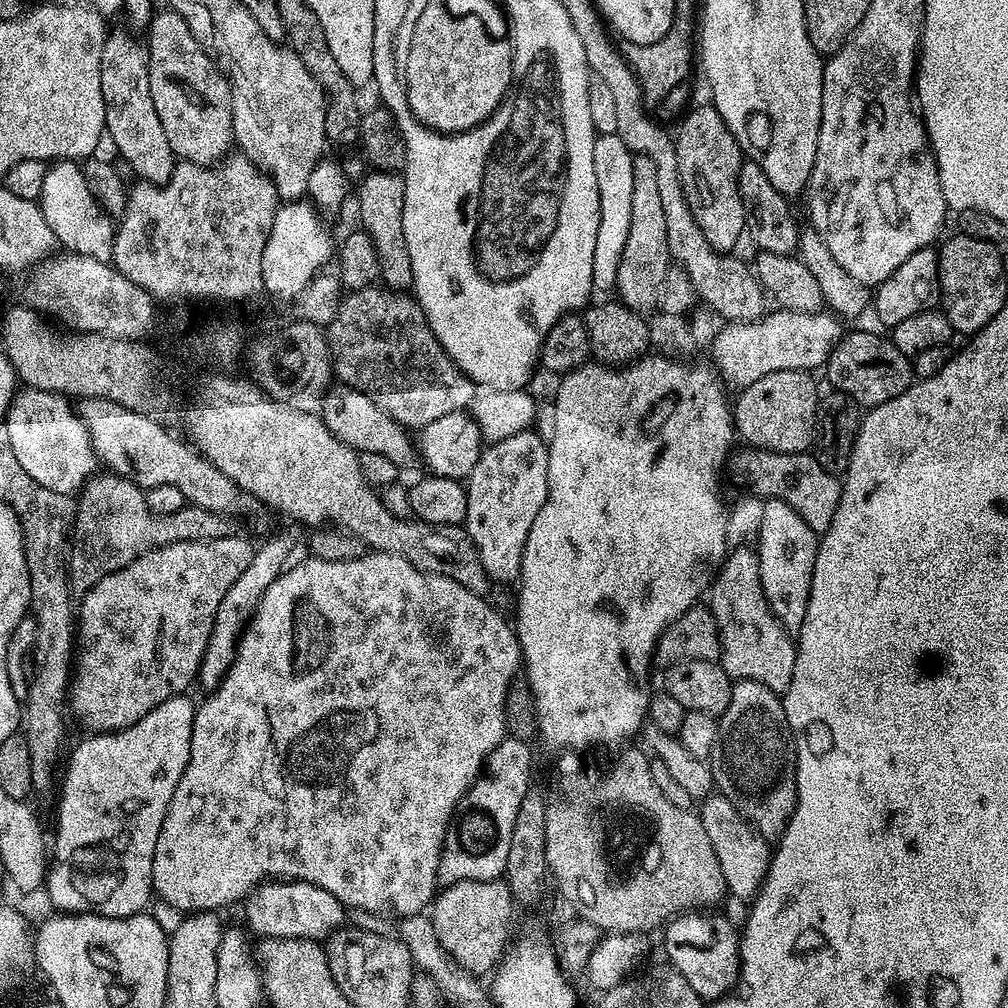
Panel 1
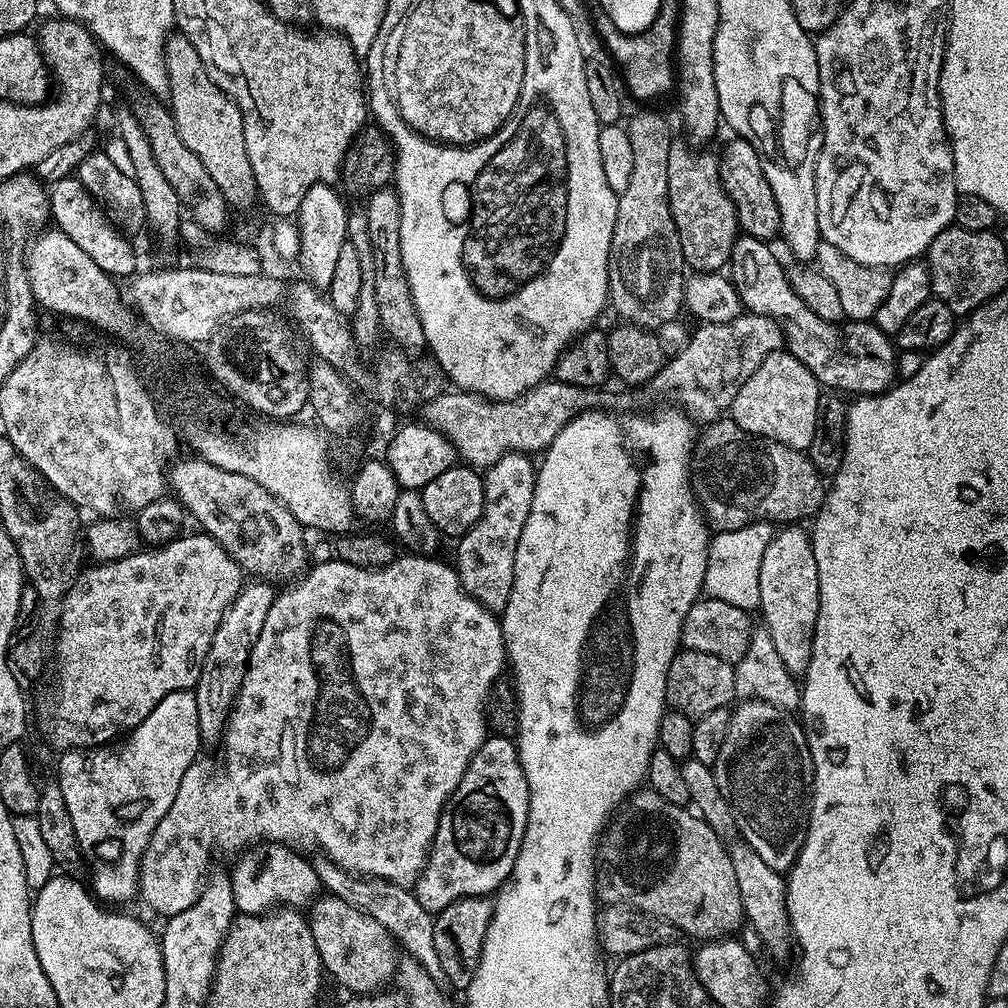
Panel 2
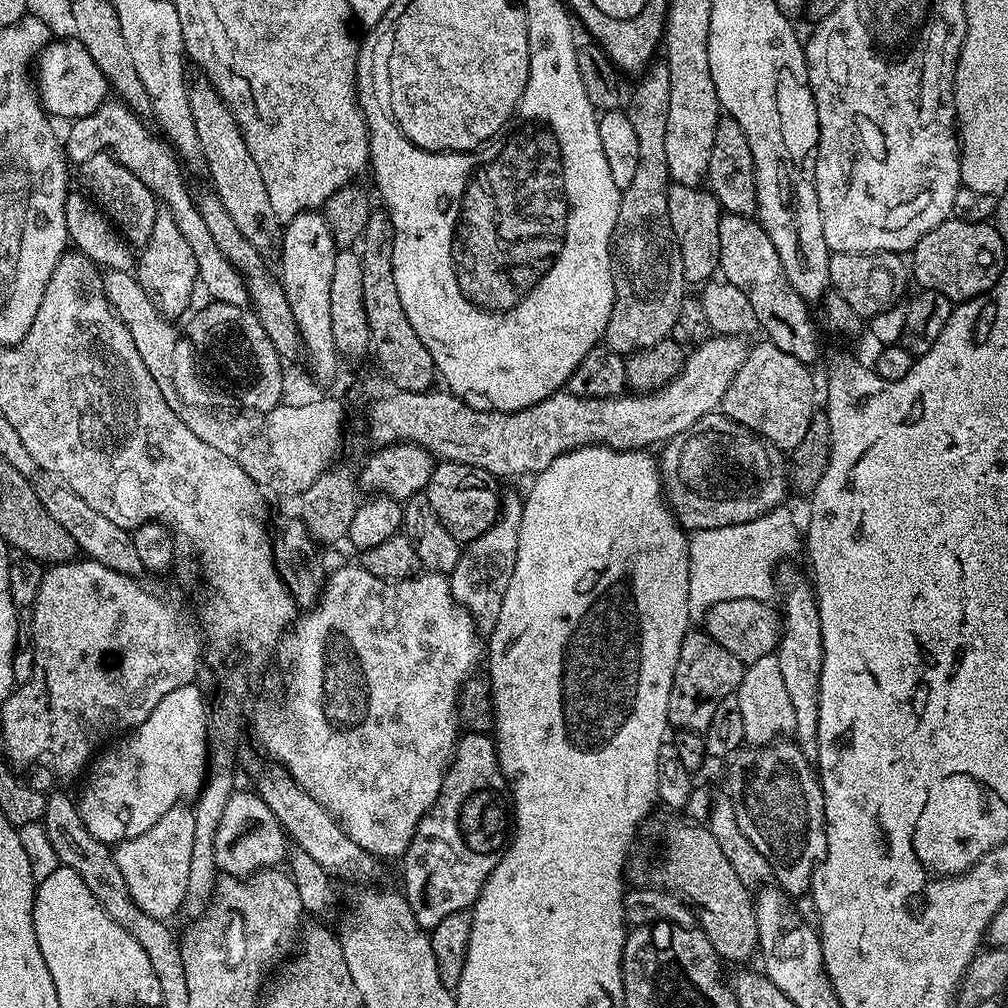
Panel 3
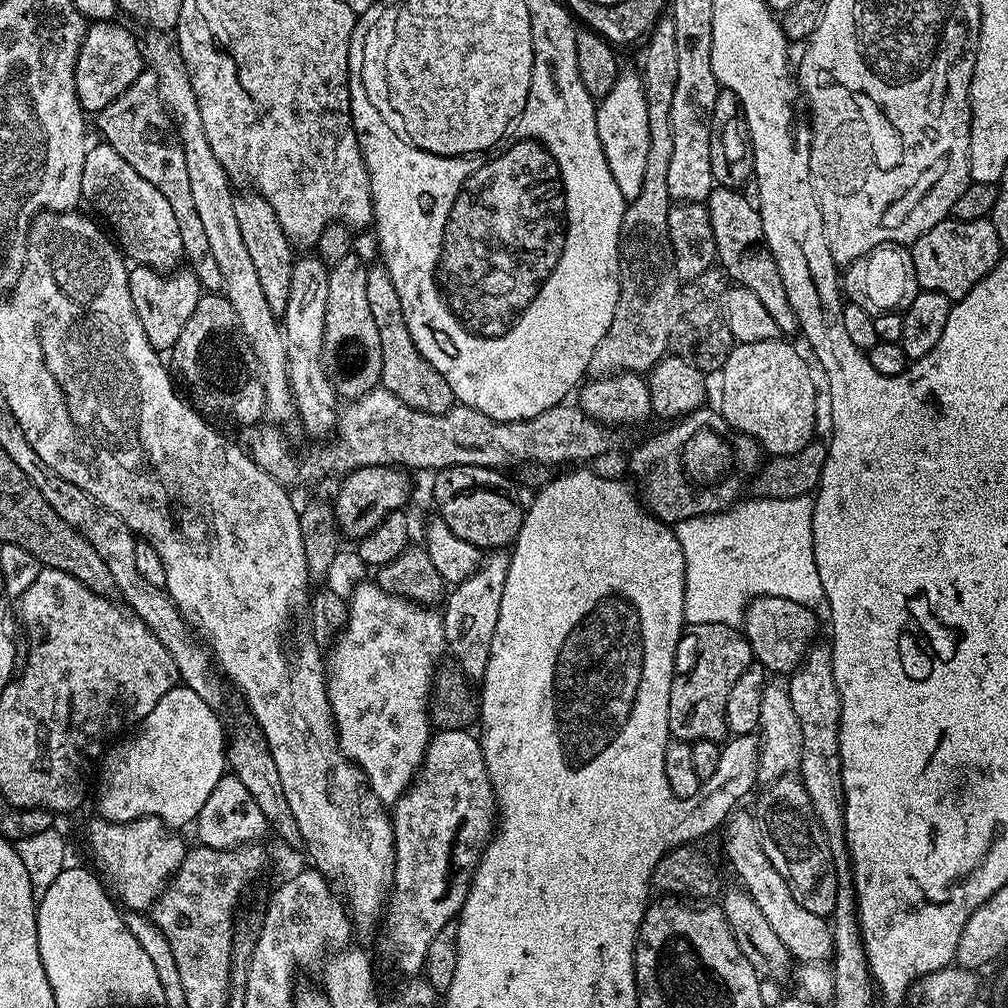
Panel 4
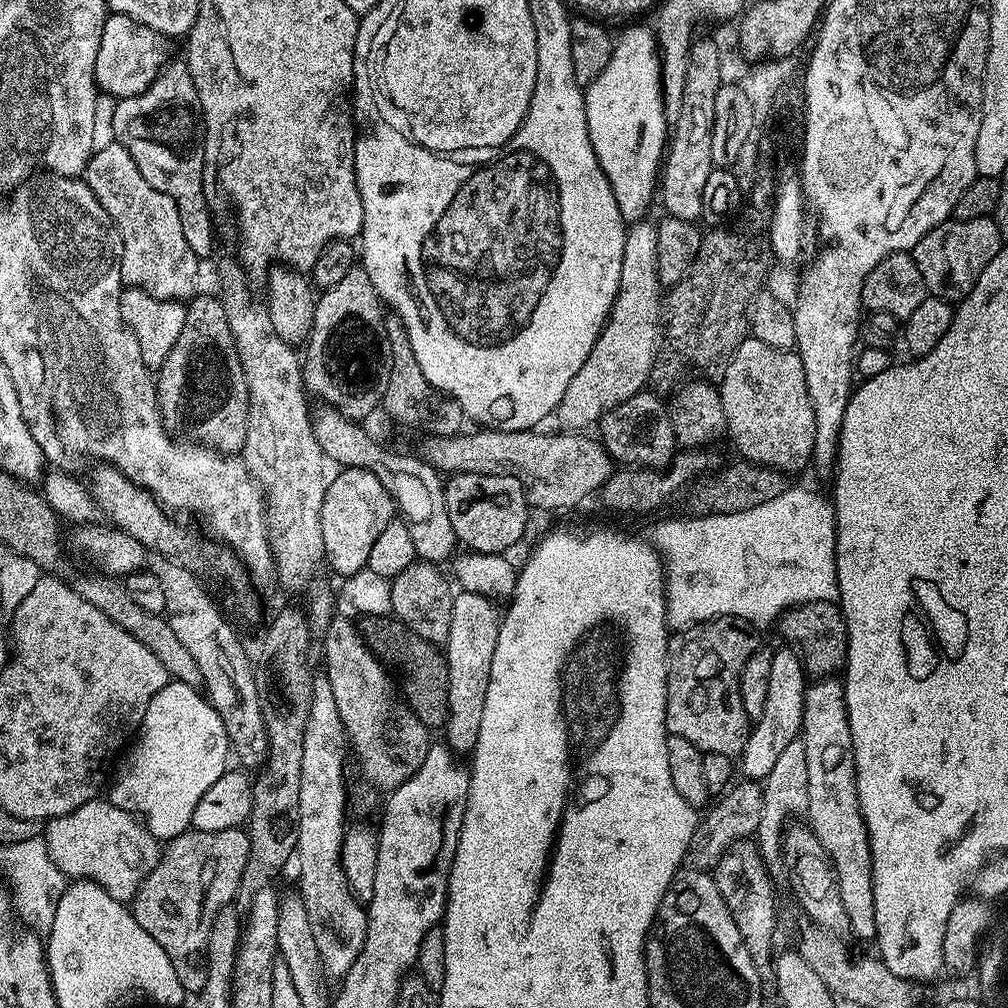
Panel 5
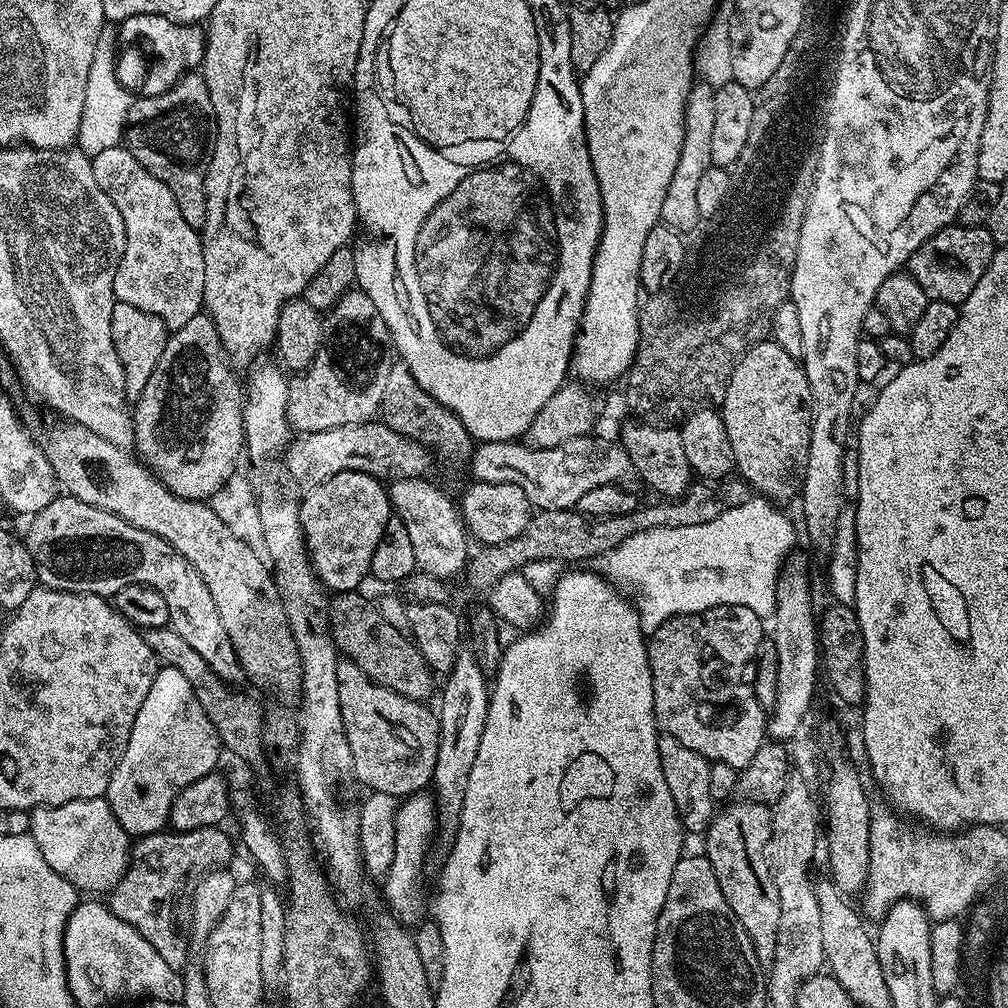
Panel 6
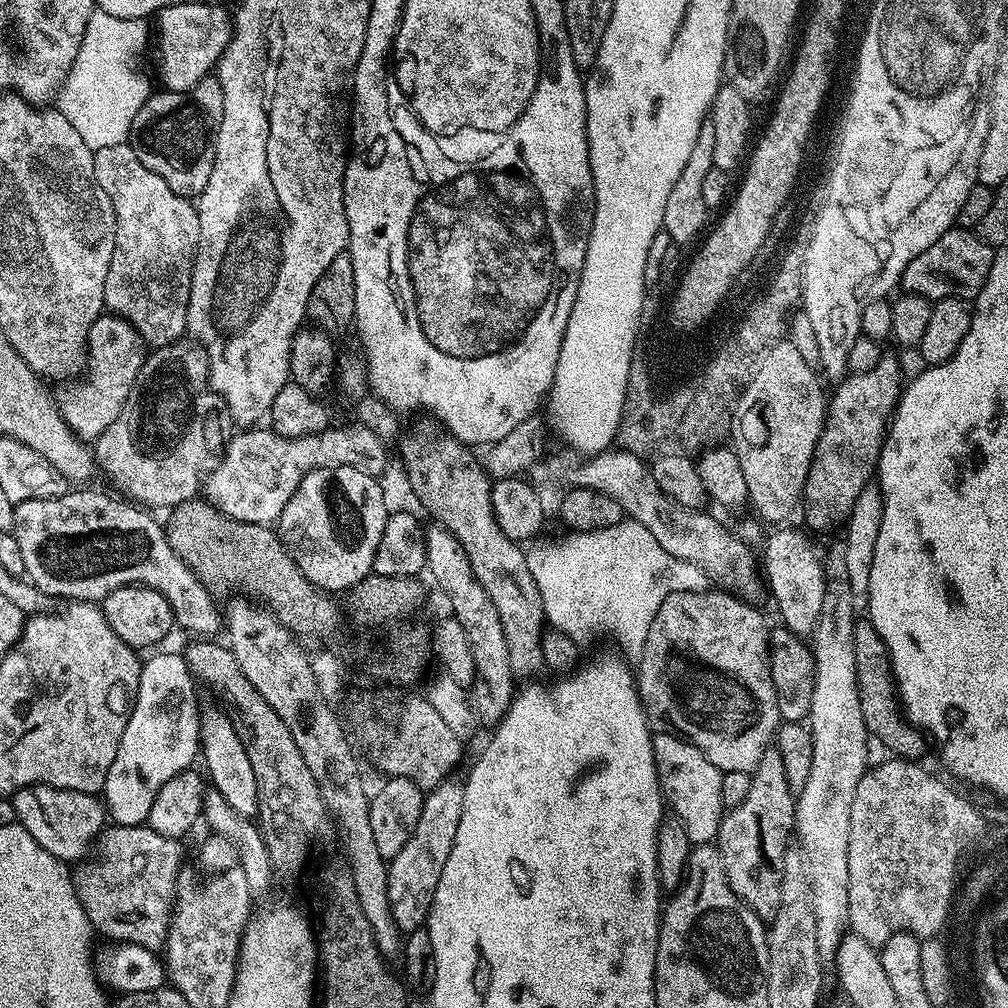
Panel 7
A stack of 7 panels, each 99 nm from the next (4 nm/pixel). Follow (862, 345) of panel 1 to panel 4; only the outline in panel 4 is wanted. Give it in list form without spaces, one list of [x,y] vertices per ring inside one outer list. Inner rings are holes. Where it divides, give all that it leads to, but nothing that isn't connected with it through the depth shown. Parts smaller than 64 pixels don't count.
[[[713,187],[706,201],[708,213],[710,214],[710,226],[714,229],[714,242],[716,243],[716,258],[719,267],[722,269],[725,277],[733,285],[750,290],[758,294],[762,306],[770,313],[770,318],[774,318],[777,329],[781,333],[797,331],[796,315],[790,306],[790,298],[786,298],[786,286],[782,286],[782,278],[778,274],[778,266],[774,262],[772,252],[764,242],[764,231],[762,230],[762,218],[760,209],[751,199],[744,197],[745,193],[738,188]]]

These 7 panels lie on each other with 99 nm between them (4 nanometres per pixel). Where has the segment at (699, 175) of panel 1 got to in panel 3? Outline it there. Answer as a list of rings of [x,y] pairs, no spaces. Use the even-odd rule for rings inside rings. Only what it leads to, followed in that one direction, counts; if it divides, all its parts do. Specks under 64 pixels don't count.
[[[672,184],[668,189],[668,209],[670,226],[682,254],[682,274],[689,285],[703,285],[717,275],[720,267],[720,247],[718,246],[718,222],[722,215],[720,203],[707,187],[691,188]]]

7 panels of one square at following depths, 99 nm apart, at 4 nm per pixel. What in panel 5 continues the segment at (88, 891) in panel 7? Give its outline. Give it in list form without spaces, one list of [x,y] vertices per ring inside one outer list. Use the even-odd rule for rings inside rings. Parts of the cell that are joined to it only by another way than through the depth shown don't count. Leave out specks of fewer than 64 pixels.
[[[243,827],[221,832],[189,830],[163,845],[159,862],[130,901],[132,917],[166,950],[185,993],[200,992],[206,982],[209,927],[216,913],[233,901],[249,858],[250,838]]]

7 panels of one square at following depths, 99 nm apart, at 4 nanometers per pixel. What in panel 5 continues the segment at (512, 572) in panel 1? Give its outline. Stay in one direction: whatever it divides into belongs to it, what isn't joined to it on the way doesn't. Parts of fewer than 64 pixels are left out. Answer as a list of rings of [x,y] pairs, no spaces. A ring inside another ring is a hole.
[[[463,590],[457,591],[452,598],[450,610],[450,638],[443,649],[444,659],[448,662],[448,721],[442,735],[449,748],[457,754],[471,753],[478,742],[478,730],[482,727],[482,710],[486,706],[486,686],[490,686],[490,662],[494,662],[494,646],[498,646],[498,630],[502,612],[493,601],[482,594]]]

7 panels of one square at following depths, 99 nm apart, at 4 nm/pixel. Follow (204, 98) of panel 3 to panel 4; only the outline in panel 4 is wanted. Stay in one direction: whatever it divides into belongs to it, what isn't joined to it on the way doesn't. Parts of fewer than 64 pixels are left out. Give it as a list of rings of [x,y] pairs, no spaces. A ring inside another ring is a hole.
[[[244,190],[248,192],[234,195],[234,214],[238,217],[238,226],[242,229],[242,242],[246,242],[246,250],[250,253],[250,258],[254,258],[254,270],[258,273],[258,282],[262,285],[262,294],[266,294],[266,303],[270,305],[270,310],[277,317],[283,317],[286,310],[287,299],[290,298],[290,274],[294,263],[292,256],[293,241],[282,230],[278,222],[278,214],[274,214],[274,208],[266,198],[262,198],[255,190]]]

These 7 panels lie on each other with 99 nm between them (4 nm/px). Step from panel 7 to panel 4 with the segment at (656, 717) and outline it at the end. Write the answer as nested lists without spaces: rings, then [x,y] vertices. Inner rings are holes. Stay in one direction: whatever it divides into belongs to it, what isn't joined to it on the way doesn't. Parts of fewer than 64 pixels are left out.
[[[688,624],[680,633],[676,647],[676,661],[668,699],[668,731],[675,739],[723,741],[729,735],[726,726],[726,697],[730,686],[753,664],[752,651],[739,627],[730,624]]]

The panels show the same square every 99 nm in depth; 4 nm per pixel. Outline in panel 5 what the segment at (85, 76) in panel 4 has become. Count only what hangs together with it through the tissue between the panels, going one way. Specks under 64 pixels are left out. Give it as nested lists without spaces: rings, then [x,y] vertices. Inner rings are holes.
[[[112,12],[104,19],[102,42],[98,42],[98,58],[94,58],[94,79],[103,95],[125,100],[146,91],[169,63],[169,41],[162,34],[142,26],[129,16]]]

